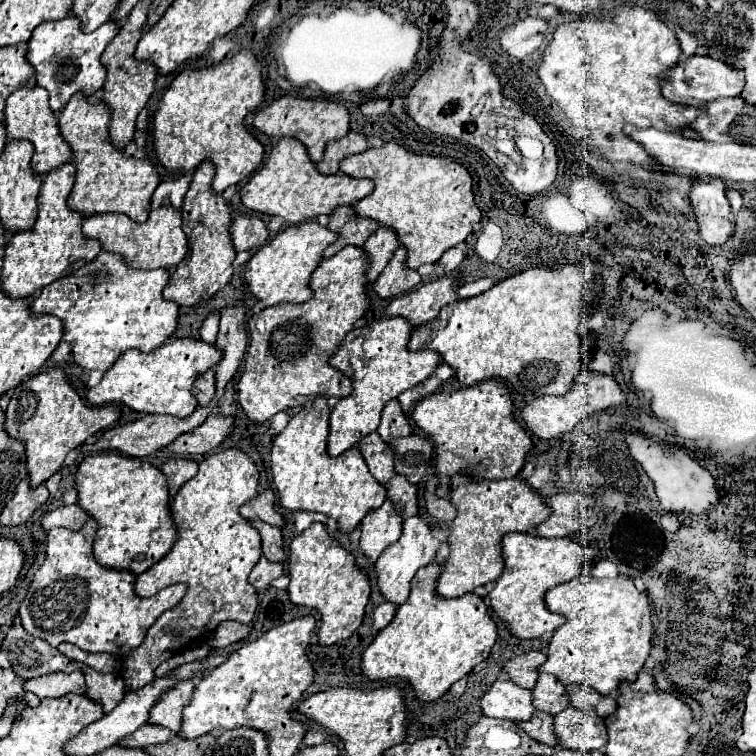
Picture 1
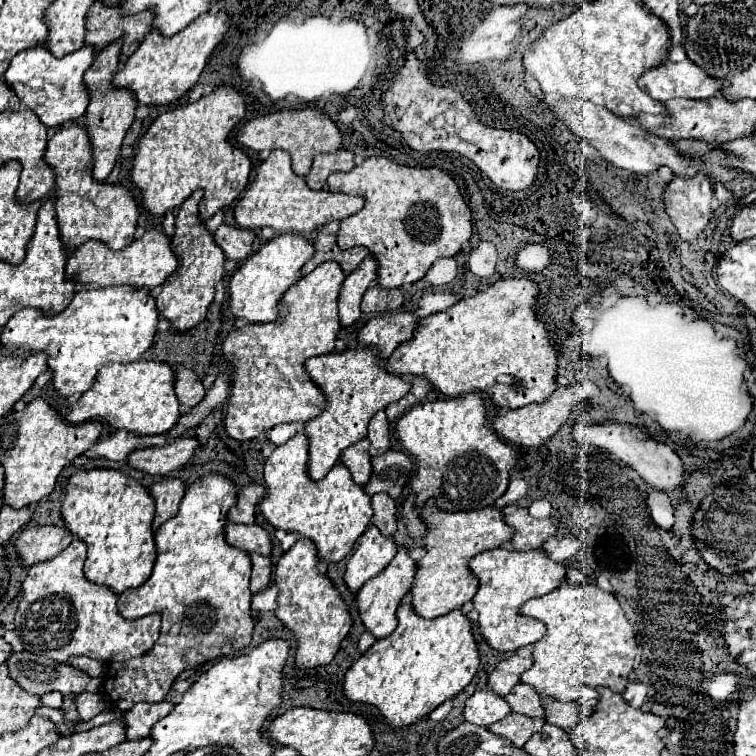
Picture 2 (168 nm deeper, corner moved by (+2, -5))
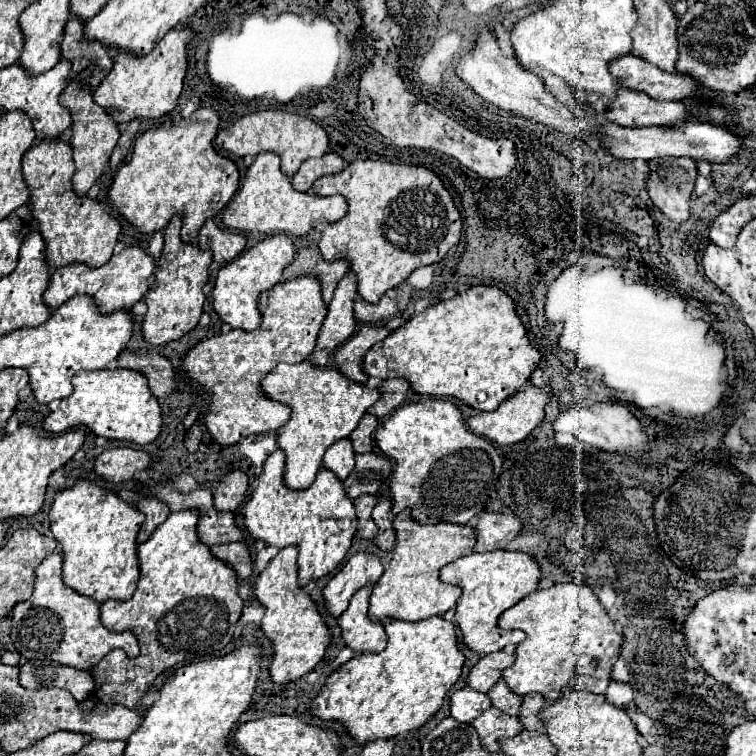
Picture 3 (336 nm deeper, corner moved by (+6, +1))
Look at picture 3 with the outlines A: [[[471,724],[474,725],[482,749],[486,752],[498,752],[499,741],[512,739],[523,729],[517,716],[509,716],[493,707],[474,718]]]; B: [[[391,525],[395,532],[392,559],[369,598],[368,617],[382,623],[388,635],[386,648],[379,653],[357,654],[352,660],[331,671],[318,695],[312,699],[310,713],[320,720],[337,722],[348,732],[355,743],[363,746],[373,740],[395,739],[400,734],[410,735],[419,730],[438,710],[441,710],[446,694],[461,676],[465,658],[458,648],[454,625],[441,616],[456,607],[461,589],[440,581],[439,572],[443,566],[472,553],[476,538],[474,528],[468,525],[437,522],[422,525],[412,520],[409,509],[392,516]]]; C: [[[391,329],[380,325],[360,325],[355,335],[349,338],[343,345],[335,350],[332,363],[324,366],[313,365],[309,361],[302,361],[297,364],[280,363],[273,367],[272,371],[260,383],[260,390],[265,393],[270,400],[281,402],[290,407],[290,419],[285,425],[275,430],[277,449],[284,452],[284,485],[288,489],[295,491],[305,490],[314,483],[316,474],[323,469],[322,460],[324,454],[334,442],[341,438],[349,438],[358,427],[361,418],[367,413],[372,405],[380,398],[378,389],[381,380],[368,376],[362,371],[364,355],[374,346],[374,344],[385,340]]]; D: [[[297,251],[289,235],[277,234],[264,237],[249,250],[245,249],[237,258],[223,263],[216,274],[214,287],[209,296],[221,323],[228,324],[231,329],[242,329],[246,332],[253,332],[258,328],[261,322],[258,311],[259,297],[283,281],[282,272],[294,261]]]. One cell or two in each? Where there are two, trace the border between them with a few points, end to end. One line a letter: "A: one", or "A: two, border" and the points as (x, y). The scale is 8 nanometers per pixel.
A: one
B: two, border (440, 616), (432, 615), (416, 621), (385, 617), (381, 622)
C: two, border (331, 364), (349, 379), (374, 387)
D: one

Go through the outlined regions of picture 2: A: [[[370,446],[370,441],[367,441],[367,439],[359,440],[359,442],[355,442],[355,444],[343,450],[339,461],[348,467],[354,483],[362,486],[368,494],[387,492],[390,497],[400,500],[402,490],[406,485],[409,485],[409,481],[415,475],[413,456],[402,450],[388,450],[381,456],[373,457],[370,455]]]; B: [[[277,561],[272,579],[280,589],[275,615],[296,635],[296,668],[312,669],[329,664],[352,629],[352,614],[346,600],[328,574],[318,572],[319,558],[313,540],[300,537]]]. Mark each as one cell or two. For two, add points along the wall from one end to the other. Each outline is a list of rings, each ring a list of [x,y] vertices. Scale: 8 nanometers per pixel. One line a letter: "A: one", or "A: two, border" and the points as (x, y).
A: two, border (373, 457), (371, 459), (371, 475), (363, 487)
B: one

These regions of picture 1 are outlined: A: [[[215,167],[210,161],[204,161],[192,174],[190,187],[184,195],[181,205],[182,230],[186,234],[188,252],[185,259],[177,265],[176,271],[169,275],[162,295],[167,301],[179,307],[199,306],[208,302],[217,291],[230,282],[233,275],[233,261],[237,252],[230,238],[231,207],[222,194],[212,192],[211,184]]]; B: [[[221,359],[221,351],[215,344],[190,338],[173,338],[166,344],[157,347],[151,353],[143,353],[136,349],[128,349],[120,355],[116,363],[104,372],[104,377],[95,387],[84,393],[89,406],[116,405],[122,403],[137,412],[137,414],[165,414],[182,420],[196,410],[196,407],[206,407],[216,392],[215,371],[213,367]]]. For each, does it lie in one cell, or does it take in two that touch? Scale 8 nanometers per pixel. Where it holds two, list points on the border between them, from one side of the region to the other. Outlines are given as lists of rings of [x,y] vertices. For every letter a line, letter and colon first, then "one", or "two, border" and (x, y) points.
A: one
B: two, border (212, 368), (206, 369), (191, 384), (191, 392), (198, 405)

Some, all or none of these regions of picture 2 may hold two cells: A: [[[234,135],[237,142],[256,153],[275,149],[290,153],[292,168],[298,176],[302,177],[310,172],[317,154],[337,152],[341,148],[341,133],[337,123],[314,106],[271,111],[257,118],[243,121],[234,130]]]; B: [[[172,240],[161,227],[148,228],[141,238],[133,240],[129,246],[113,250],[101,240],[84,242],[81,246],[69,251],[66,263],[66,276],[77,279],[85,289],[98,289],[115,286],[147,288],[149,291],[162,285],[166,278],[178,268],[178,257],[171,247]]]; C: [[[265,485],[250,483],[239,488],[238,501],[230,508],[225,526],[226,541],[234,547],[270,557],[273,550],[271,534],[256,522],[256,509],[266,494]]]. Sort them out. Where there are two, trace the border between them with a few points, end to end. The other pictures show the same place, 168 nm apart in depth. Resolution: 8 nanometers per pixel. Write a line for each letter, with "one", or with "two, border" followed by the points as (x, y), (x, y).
A: one
B: one
C: two, border (227, 521), (234, 520), (237, 523), (254, 523)

